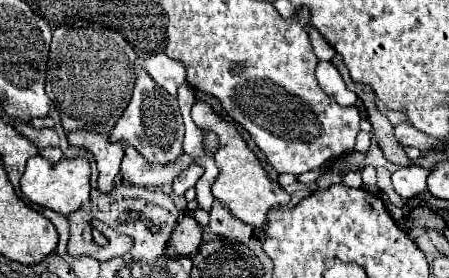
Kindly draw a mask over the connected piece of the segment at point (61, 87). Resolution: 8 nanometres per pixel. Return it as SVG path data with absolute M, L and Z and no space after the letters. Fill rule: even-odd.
M63 25L53 33L47 65L47 95L61 113L67 141L93 153L99 169L99 191L109 193L119 173L123 145L109 143L107 135L121 117L135 85L135 53L131 45L103 25Z

